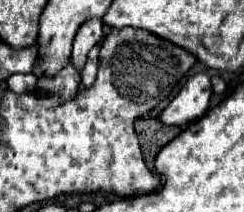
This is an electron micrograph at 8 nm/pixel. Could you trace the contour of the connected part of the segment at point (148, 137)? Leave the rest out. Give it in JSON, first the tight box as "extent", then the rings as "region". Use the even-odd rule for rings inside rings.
{"extent":[134,118,182,170],"region":[[[138,118],[134,122],[134,130],[140,140],[140,148],[144,154],[144,162],[150,170],[154,170],[154,158],[160,148],[170,142],[182,128],[168,128],[160,124],[156,118]]]}

